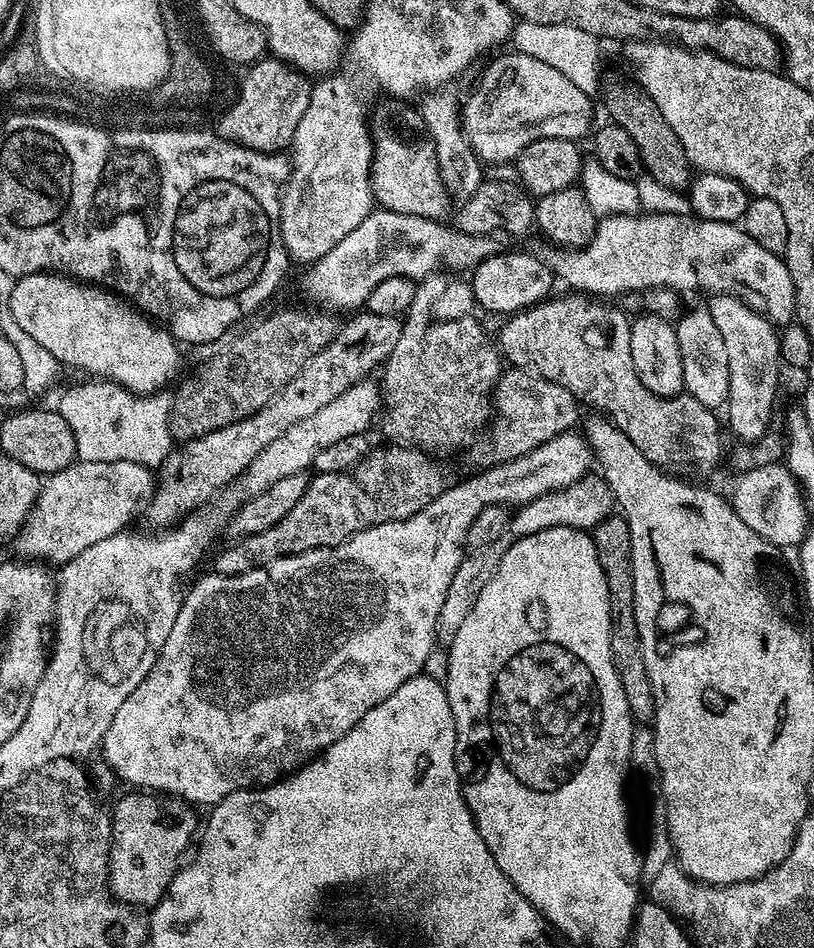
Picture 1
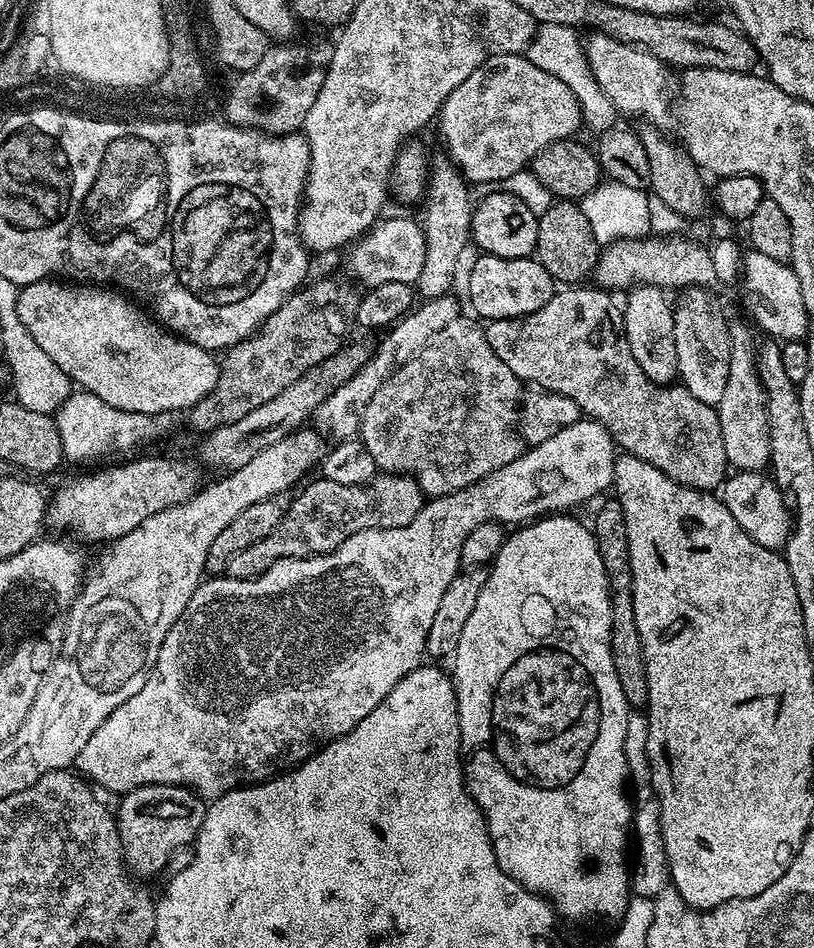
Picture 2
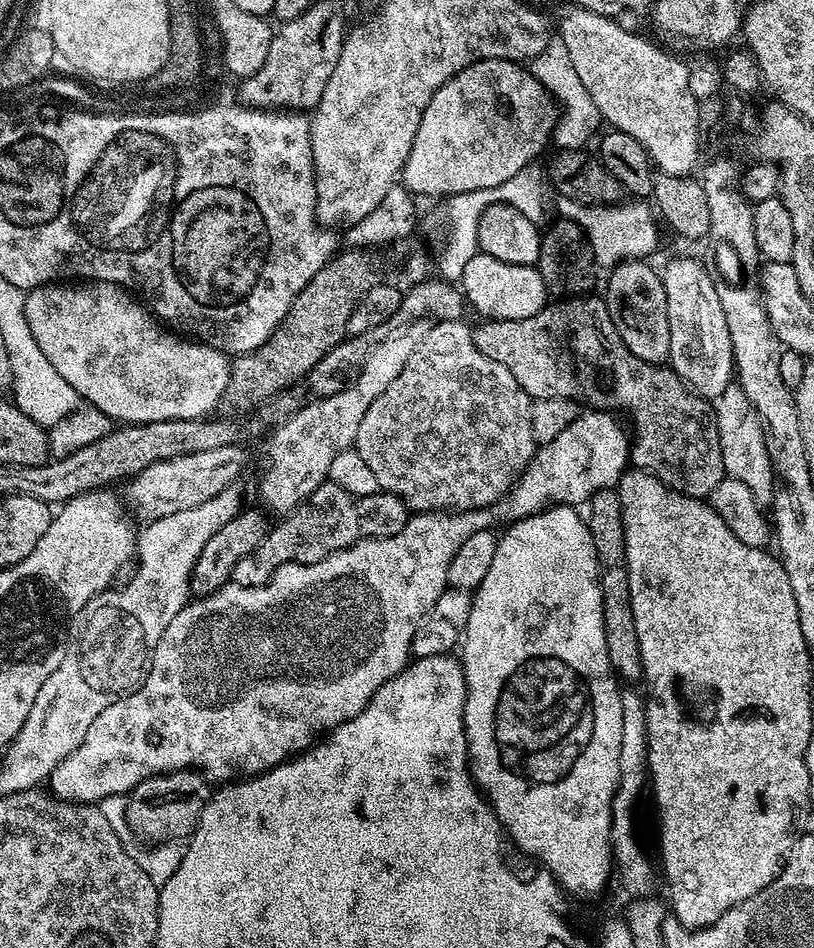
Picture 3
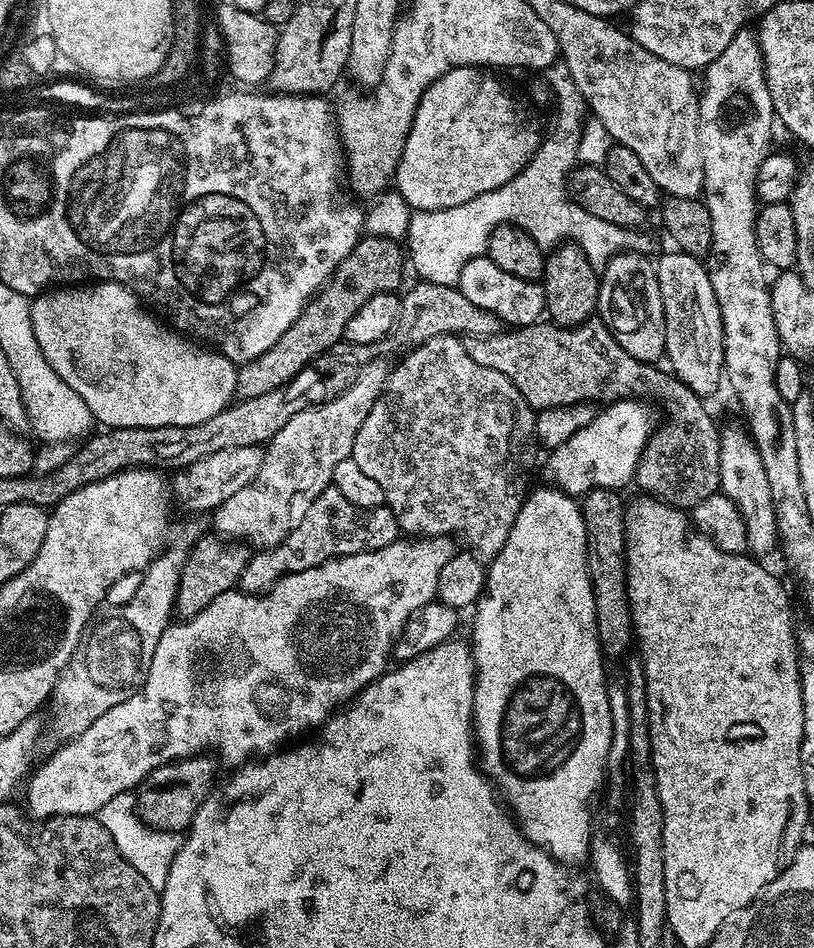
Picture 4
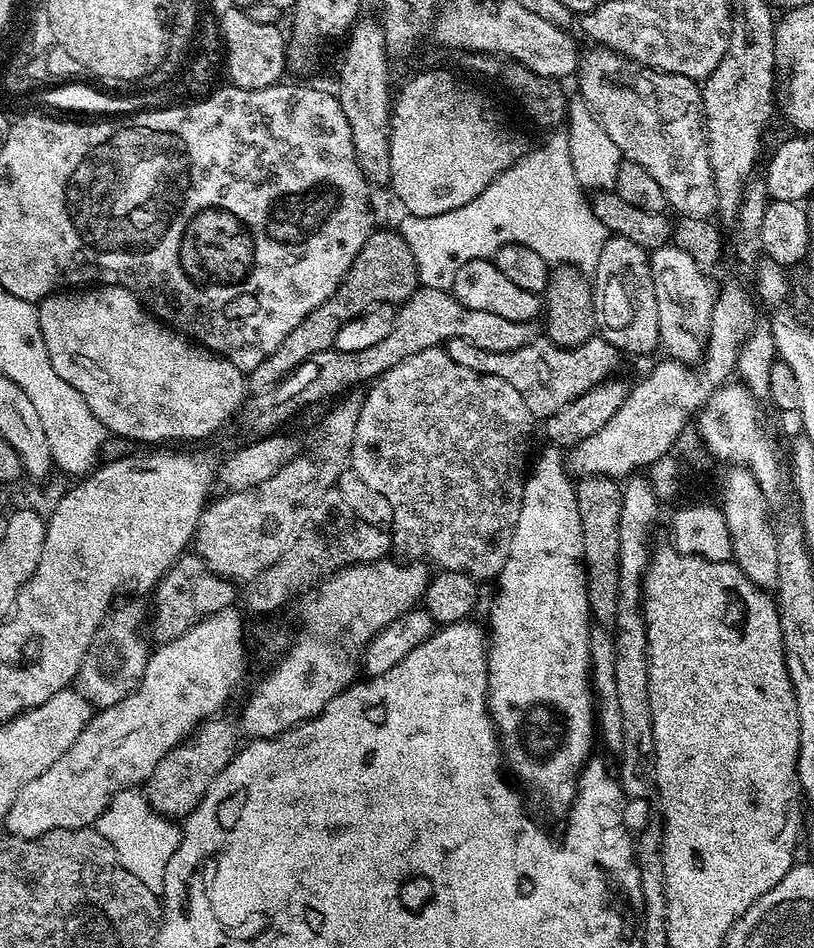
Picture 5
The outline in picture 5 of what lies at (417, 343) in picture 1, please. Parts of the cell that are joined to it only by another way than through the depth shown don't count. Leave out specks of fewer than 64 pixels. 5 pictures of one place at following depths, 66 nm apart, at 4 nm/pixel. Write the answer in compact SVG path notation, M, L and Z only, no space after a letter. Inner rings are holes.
M443 347L422 350L421 353L414 354L411 358L406 358L404 362L400 362L398 366L384 372L381 377L373 381L368 390L367 396L365 394L361 399L358 422L355 423L354 438L351 440L351 450L348 455L348 464L351 471L358 474L358 478L361 478L362 482L366 483L366 486L377 491L390 504L392 514L392 523L390 525L390 535L392 537L391 553L401 563L427 562L432 566L437 564L435 566L437 569L446 572L465 572L467 576L472 577L477 582L483 582L483 580L495 581L499 577L502 566L510 554L510 542L514 538L514 526L518 526L518 514L522 510L522 494L524 493L524 482L526 479L526 464L524 468L524 459L528 456L527 436L531 434L532 424L534 424L534 417L530 414L530 410L526 410L526 402L522 402L522 394L518 394L518 390L514 390L514 386L510 386L510 382L502 382L502 378L491 376L490 374L478 374L474 370L466 370L466 366L458 366L458 362L454 362L454 358L450 358L450 354Z

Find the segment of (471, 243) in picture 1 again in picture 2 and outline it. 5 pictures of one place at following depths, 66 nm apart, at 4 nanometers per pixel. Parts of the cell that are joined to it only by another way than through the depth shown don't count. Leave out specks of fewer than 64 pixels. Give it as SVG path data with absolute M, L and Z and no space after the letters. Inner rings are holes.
M396 216L393 220L384 218L373 224L347 252L347 275L356 276L352 277L355 283L365 289L382 286L382 282L406 282L415 285L422 274L422 262L426 262L424 229L417 221L415 224L404 216Z

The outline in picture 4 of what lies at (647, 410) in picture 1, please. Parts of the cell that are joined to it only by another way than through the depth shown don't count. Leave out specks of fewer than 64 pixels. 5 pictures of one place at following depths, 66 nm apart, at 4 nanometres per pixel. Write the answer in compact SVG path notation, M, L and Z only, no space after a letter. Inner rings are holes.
M598 318L586 319L572 327L560 327L553 322L537 322L527 324L525 328L501 330L492 336L465 336L463 342L466 354L474 362L478 362L478 366L490 366L506 374L506 378L510 378L510 382L518 386L522 398L526 398L526 402L534 410L557 408L563 404L597 402L596 400L661 400L668 407L668 417L665 418L664 425L661 428L659 425L648 437L648 444L642 450L642 458L636 467L635 487L638 486L645 493L685 510L696 508L698 502L706 502L706 498L720 491L721 429L716 428L715 422L712 421L712 416L704 405L707 403L701 397L695 396L671 371L663 372L655 363L644 363L626 354L626 350L618 346L612 329L607 328Z

